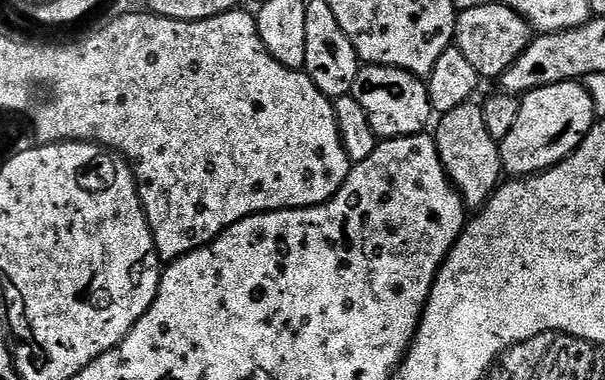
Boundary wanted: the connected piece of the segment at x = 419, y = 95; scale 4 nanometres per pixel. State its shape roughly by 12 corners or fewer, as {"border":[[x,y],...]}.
{"border":[[362,66],[351,94],[378,140],[422,134],[426,80]]}

